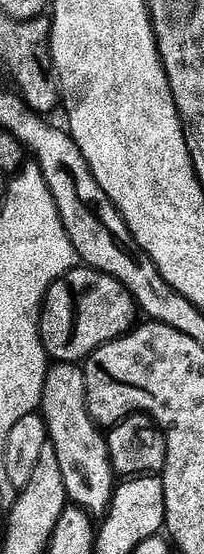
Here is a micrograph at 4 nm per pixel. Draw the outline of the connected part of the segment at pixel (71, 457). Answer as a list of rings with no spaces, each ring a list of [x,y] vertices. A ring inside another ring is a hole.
[[[53,362],[48,368],[39,410],[48,427],[48,438],[54,453],[58,453],[58,465],[62,468],[62,481],[69,500],[93,517],[107,515],[118,476],[112,470],[105,432],[90,417],[83,366]]]

